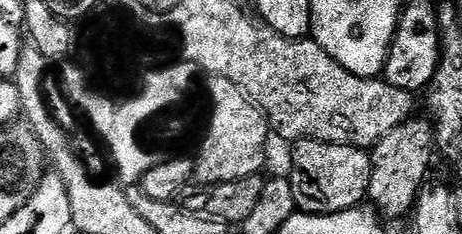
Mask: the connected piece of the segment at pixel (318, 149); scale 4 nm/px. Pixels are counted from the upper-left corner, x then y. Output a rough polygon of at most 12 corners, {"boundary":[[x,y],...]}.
{"boundary":[[294,143],[289,181],[304,214],[354,210],[371,155],[357,146]]}

